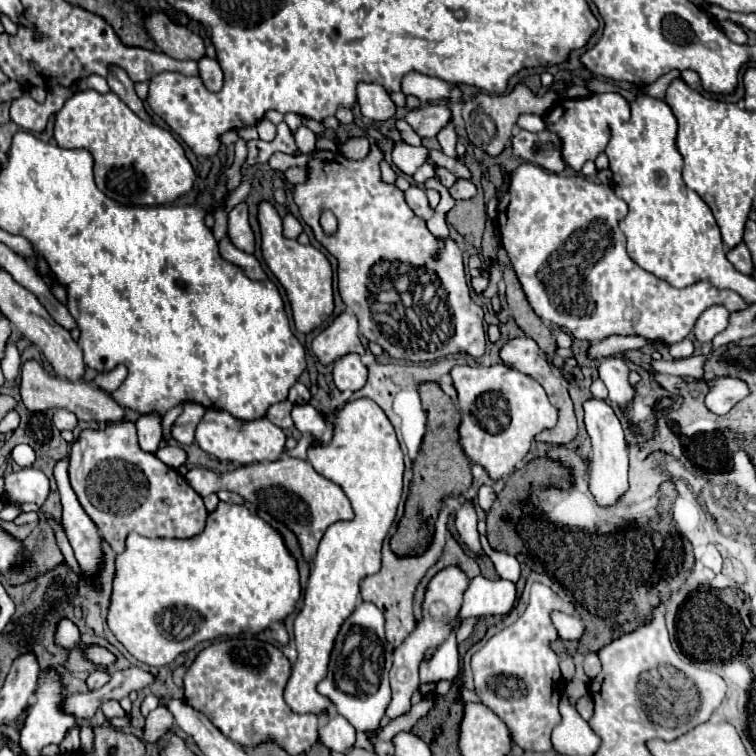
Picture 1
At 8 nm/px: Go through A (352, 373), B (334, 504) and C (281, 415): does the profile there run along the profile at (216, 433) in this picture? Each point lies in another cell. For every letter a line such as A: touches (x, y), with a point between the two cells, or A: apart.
A: apart
B: touches (260, 461)
C: touches (274, 424)

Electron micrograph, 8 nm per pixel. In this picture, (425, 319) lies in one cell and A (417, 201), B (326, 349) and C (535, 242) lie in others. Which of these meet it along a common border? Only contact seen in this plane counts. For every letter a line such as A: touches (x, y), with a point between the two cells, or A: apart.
A: touches (410, 207)
B: touches (356, 319)
C: apart

